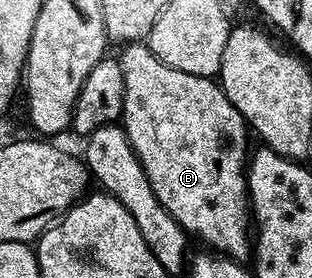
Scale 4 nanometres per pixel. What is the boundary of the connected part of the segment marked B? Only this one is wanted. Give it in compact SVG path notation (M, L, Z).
M145 43L126 45L120 52L119 60L123 67L123 87L125 88L123 111L121 112L120 120L123 122L127 139L131 139L131 147L135 147L135 155L139 155L139 159L143 163L143 171L147 175L147 179L151 179L151 188L155 191L155 196L159 199L159 203L163 203L163 207L167 207L167 211L171 211L171 215L185 229L186 234L190 238L196 239L198 237L205 244L202 246L234 259L245 259L248 253L250 256L251 210L249 208L247 162L251 156L251 144L249 145L251 130L245 123L245 117L239 115L239 111L235 111L231 99L227 99L227 95L222 91L220 84L214 78L187 75L187 71L175 71L171 67L167 67L167 63L159 60L150 51L148 44Z

